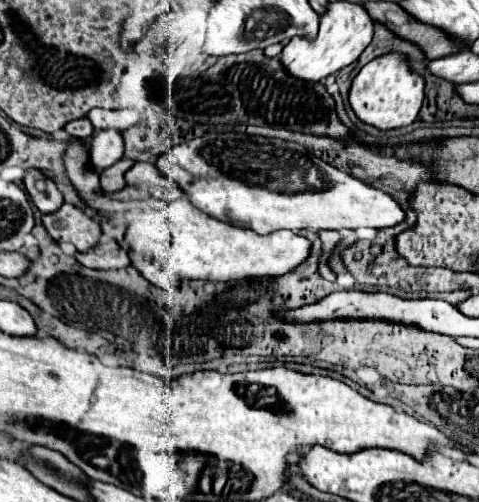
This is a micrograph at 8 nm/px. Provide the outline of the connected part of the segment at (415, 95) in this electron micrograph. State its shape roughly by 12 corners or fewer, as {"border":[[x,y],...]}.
{"border":[[401,51],[369,61],[349,101],[363,123],[411,125],[425,79]]}

